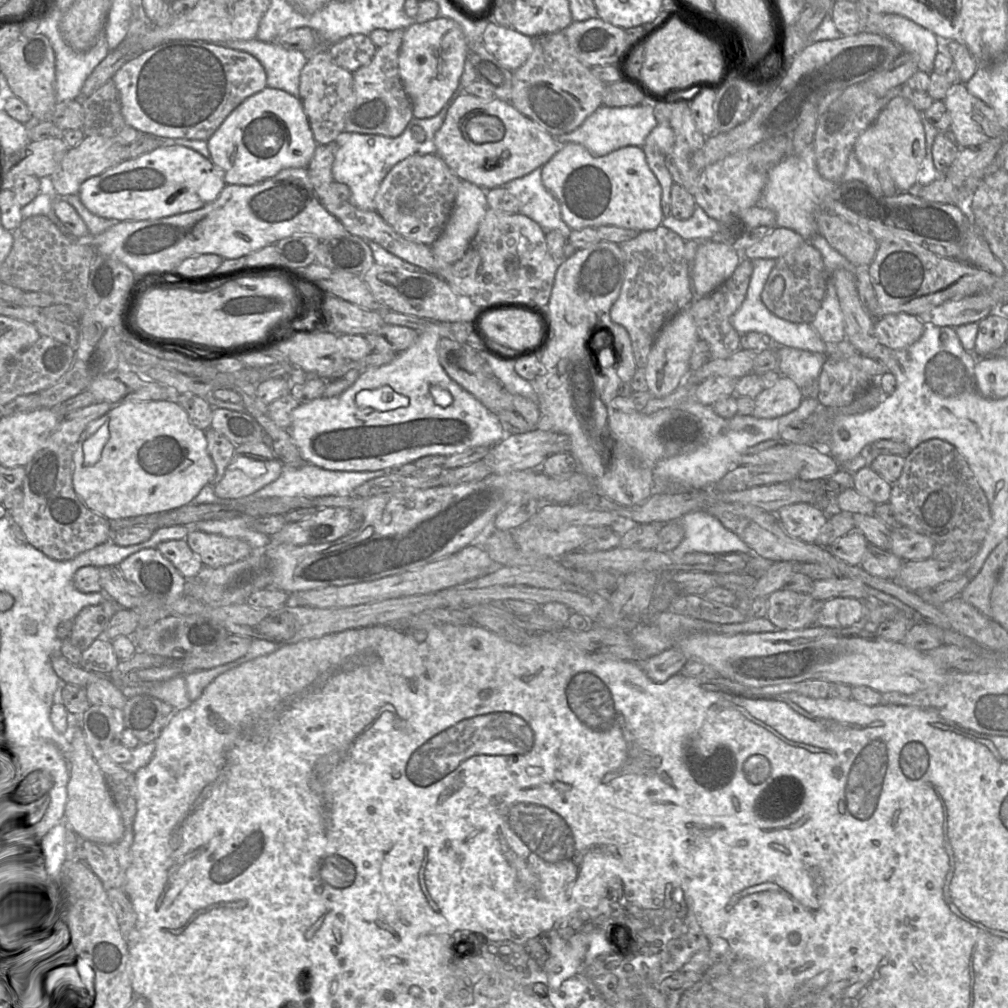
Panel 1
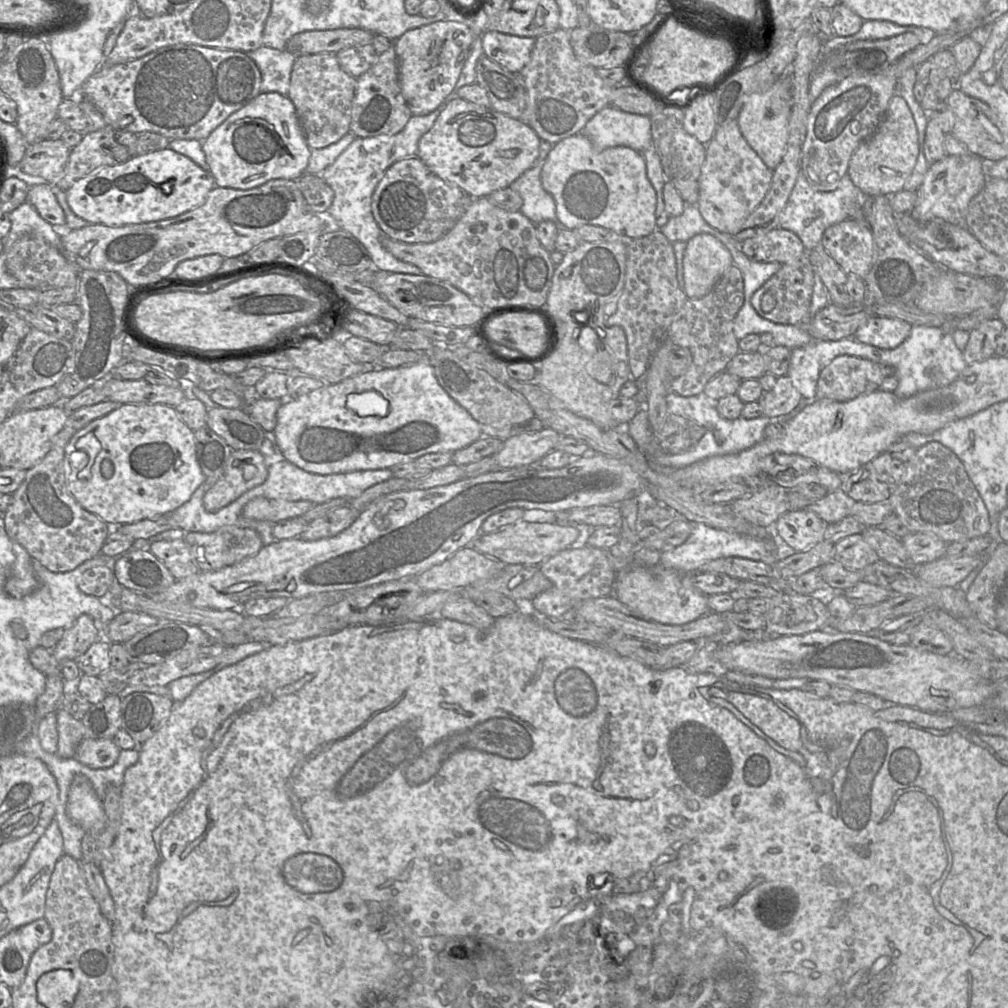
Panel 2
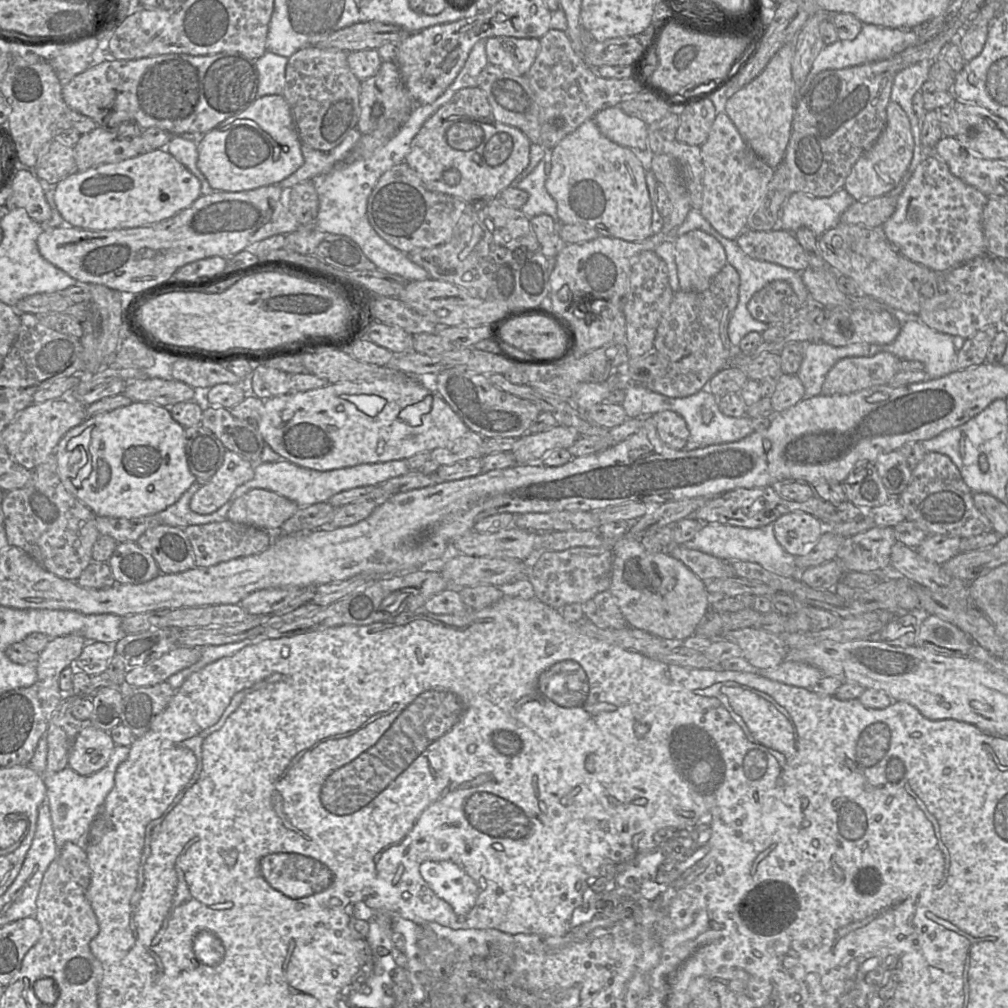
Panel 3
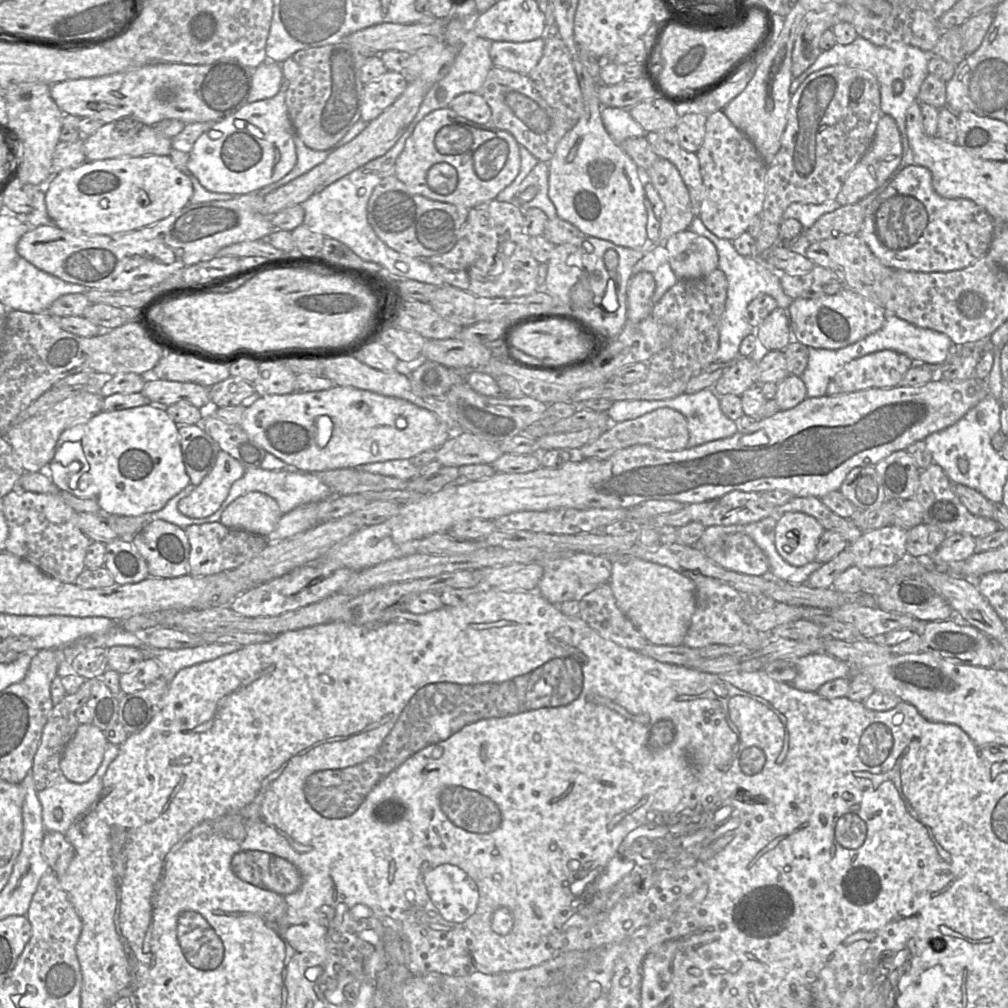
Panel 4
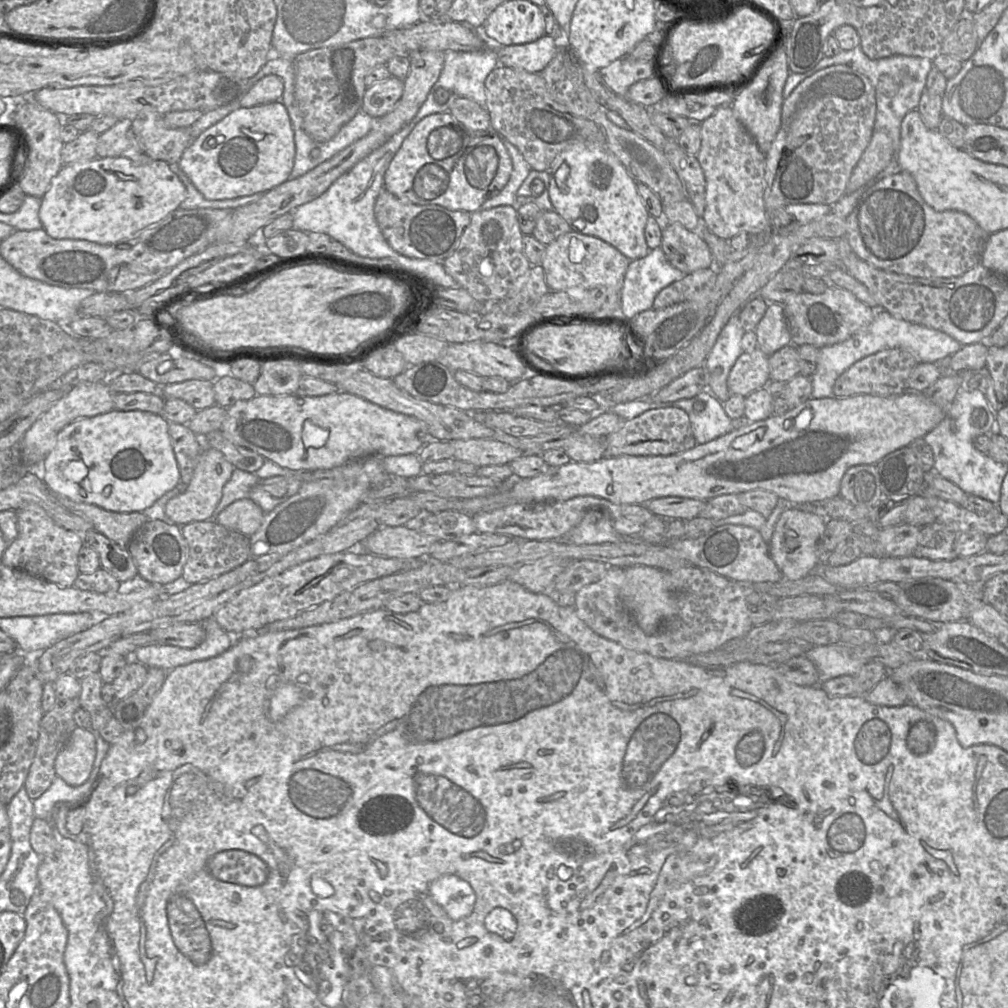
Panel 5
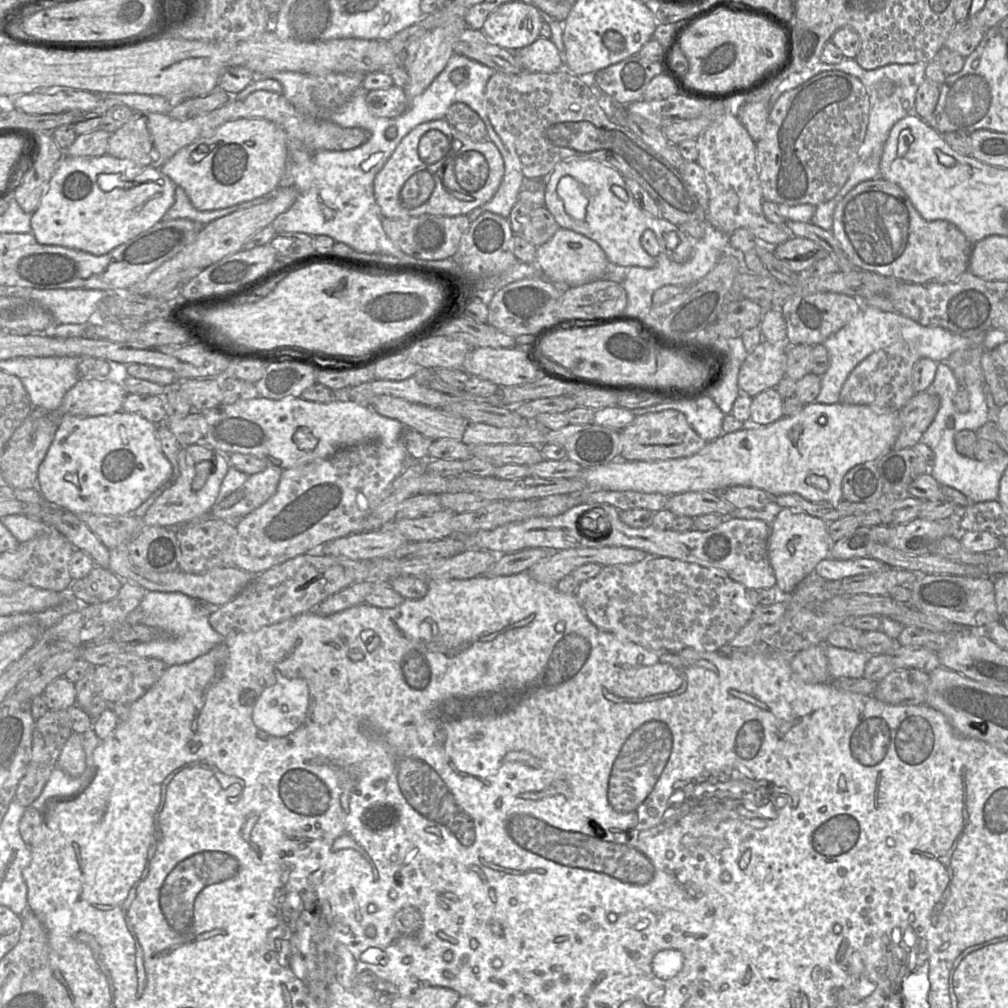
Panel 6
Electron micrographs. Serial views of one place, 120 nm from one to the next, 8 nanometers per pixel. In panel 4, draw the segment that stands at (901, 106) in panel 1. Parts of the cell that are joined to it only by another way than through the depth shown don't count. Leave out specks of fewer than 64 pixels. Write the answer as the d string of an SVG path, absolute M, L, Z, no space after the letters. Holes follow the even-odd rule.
M883 114L878 121L873 141L856 166L850 171L835 200L840 205L855 204L879 188L899 166L903 154L901 135L895 120Z

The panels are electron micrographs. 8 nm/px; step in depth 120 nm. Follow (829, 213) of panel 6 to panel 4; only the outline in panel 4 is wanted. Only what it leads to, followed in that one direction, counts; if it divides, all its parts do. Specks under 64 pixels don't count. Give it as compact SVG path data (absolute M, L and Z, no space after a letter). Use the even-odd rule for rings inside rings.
M858 35L850 44L842 45L836 43L830 50L822 51L817 60L800 76L793 78L790 84L789 93L792 96L810 74L834 65L845 65L852 68L867 70L877 78L880 86L881 111L883 114L889 115L895 120L901 135L903 154L899 166L893 171L889 178L874 192L858 202L863 207L867 207L881 192L883 192L905 167L910 163L912 163L912 165L914 164L913 151L909 146L906 132L906 112L911 104L918 100L921 85L929 75L928 63L932 56L935 56L932 52L925 52L917 47L902 42L893 42L887 46L876 46ZM895 81L901 81L904 84L903 91L900 94L894 92L893 84Z

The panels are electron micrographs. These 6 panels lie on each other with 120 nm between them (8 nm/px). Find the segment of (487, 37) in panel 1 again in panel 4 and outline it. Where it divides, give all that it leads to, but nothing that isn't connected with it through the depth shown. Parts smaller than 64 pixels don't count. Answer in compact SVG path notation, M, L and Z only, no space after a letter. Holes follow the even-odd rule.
M543 37L526 42L494 41L490 47L490 57L494 67L528 76L540 61L544 44Z

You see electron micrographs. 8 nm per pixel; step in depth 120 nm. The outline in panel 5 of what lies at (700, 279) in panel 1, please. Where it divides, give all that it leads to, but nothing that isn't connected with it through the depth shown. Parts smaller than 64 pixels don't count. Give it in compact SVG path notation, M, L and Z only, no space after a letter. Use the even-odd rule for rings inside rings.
M680 223L663 224L660 247L669 263L686 274L699 269L714 267L714 258L705 240L697 231L688 230Z

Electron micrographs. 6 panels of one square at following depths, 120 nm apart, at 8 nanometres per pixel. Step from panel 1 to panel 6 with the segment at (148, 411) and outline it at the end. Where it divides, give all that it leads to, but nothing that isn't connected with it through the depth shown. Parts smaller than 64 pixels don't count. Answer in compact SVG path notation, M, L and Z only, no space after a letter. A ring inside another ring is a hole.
M123 410L111 415L101 415L90 418L64 416L58 423L58 428L50 445L45 459L40 464L37 476L37 488L48 502L74 514L90 513L94 515L120 516L132 514L148 497L172 475L172 465L161 451L160 442L157 439L157 425L144 417L124 412Z

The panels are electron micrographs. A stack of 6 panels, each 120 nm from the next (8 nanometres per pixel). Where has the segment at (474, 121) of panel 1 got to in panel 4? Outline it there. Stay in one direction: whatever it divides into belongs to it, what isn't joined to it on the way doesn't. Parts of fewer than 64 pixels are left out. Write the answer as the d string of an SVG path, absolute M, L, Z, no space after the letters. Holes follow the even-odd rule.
M450 107L427 114L405 142L394 175L415 194L471 209L491 201L520 171L519 144L507 131L459 116Z

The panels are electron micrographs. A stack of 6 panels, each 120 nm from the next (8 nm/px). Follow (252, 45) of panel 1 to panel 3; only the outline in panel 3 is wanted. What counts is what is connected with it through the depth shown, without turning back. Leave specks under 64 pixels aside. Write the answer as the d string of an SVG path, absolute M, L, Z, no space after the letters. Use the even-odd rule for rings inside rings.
M266 51L256 60L258 70L257 97L282 95L288 58Z

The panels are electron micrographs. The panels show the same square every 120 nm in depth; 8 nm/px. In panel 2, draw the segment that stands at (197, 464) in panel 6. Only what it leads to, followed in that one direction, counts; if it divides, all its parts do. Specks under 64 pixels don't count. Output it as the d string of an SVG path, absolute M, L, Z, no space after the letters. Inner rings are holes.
M232 450L219 480L203 496L204 508L216 512L235 501L246 491L261 485L268 476L268 465L259 450Z

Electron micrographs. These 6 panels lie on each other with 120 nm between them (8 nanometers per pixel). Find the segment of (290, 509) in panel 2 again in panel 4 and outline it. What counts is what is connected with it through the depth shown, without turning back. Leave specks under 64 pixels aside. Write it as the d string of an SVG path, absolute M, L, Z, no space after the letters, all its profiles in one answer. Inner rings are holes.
M252 491L231 502L223 511L220 522L229 528L268 536L282 515L274 498L262 492Z

